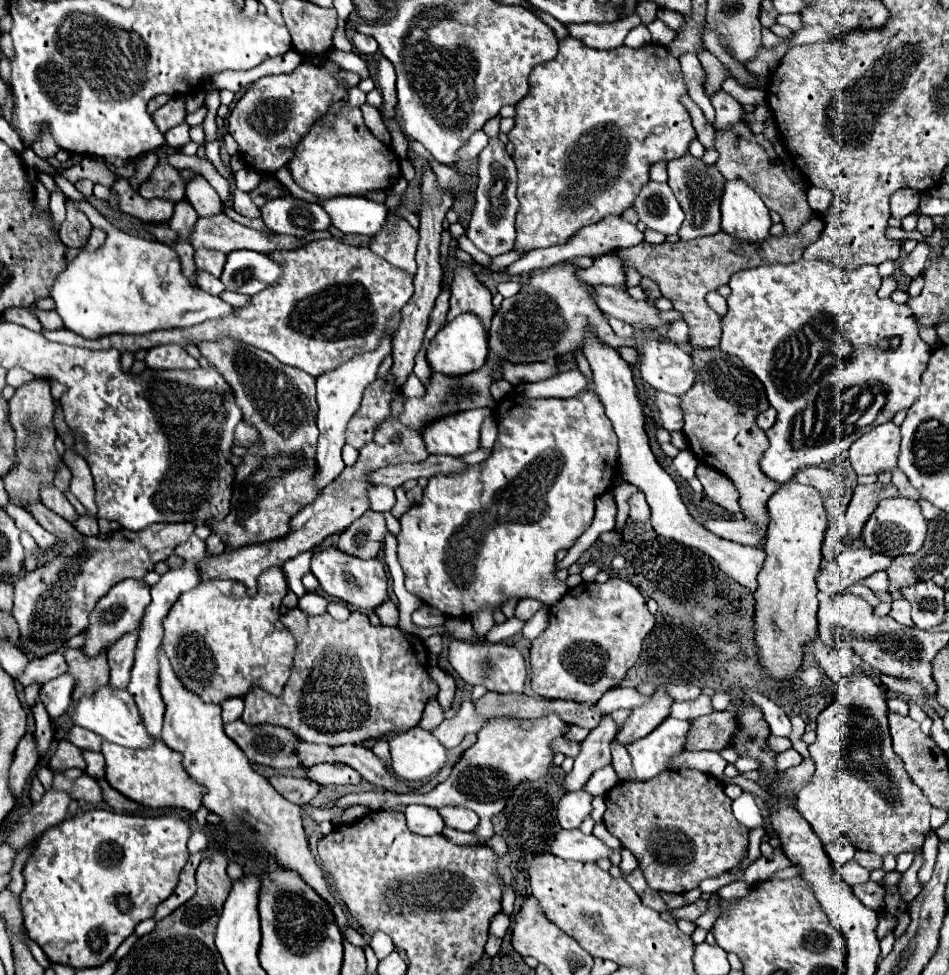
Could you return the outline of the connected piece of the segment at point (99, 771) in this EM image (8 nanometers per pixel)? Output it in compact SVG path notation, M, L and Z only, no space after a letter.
M84 752L86 760L86 774L92 778L104 778L104 756L100 752Z

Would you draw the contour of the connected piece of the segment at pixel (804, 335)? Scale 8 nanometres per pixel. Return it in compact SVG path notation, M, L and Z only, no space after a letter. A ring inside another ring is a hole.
M798 260L794 264L772 264L772 266L758 266L758 268L750 268L750 270L740 270L736 272L732 278L730 278L730 288L732 288L732 294L728 296L728 314L722 318L722 340L720 340L720 350L724 354L730 354L730 356L736 356L742 360L742 364L758 376L758 380L764 384L766 388L766 394L768 394L768 400L770 400L770 406L776 408L778 416L776 416L776 422L772 428L766 430L766 436L770 440L770 446L768 450L764 452L764 458L762 458L762 470L766 476L770 476L772 480L784 484L786 480L790 480L796 470L802 470L806 466L820 466L824 462L830 462L834 456L838 456L842 450L848 450L850 444L854 440L858 440L860 436L864 436L866 432L870 432L872 428L884 424L884 422L890 422L894 418L894 414L898 410L908 410L920 396L920 378L928 366L928 360L930 360L930 346L926 342L922 342L922 338L918 336L918 328L916 328L916 322L912 318L912 310L908 306L902 306L902 304L896 304L892 300L880 300L876 296L878 288L880 288L880 276L878 276L878 268L860 268L860 272L842 272L838 270L836 266L832 264L824 264L820 260ZM876 394L882 394L886 404L884 408L878 412L876 420L870 424L870 426L864 426L860 428L858 426L858 420L860 416L874 404L876 400Z

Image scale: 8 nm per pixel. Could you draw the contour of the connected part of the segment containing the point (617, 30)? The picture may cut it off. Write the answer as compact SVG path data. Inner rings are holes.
M630 14L614 24L574 24L574 26L566 26L568 34L572 38L578 38L580 42L584 42L590 48L618 48L620 44L624 44L626 34L636 28L640 24L640 16L638 14Z

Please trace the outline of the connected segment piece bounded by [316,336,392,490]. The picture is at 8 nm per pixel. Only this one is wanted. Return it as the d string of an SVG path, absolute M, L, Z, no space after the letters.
M392 336L382 340L382 346L376 352L366 352L364 356L354 356L352 360L348 360L348 364L342 364L340 368L336 368L336 372L326 372L324 376L320 376L316 380L316 388L318 388L318 430L320 430L320 438L318 438L318 452L316 452L316 482L318 488L324 490L324 486L328 486L342 470L344 470L344 462L342 462L342 446L344 446L344 432L346 432L346 424L350 422L352 414L358 410L360 400L362 400L362 392L368 384L372 384L376 380L376 372L380 362L384 360L384 356L390 354L392 350Z

